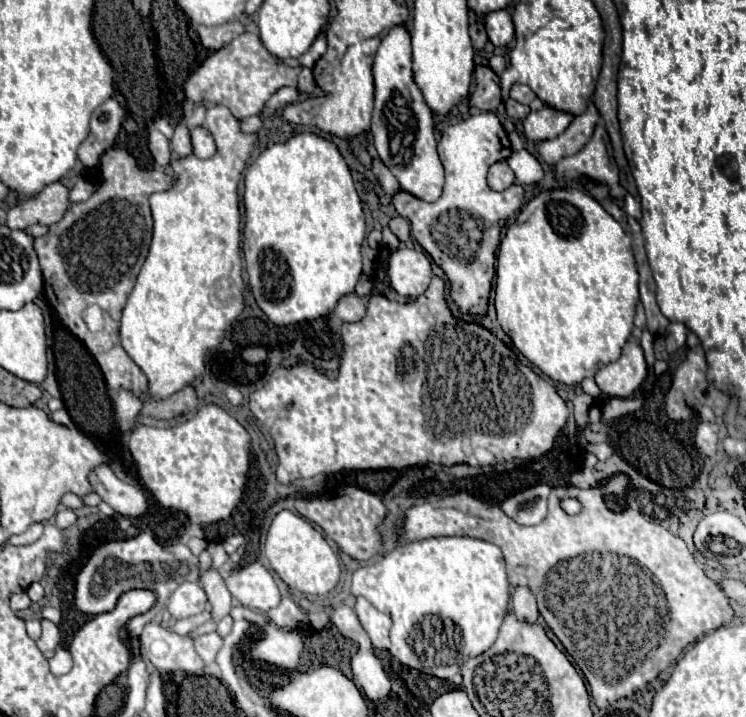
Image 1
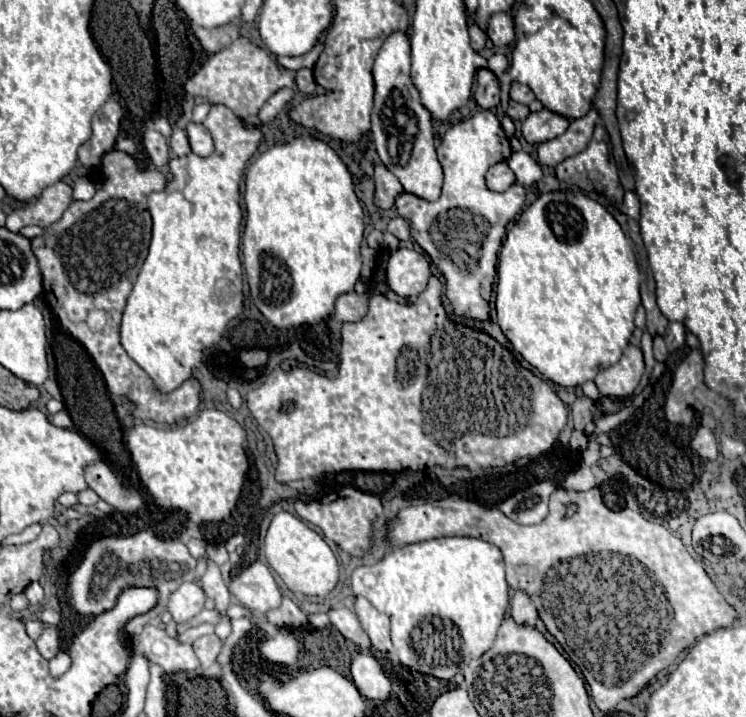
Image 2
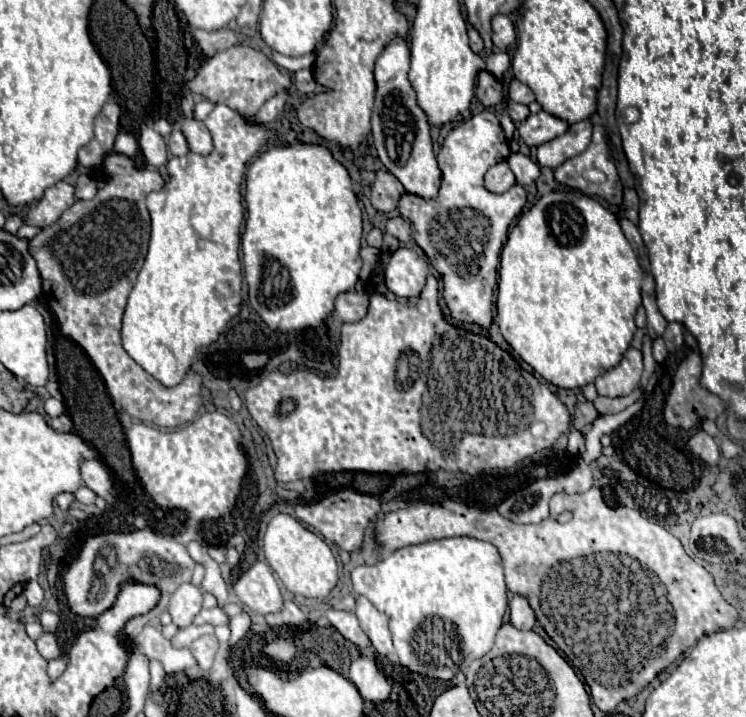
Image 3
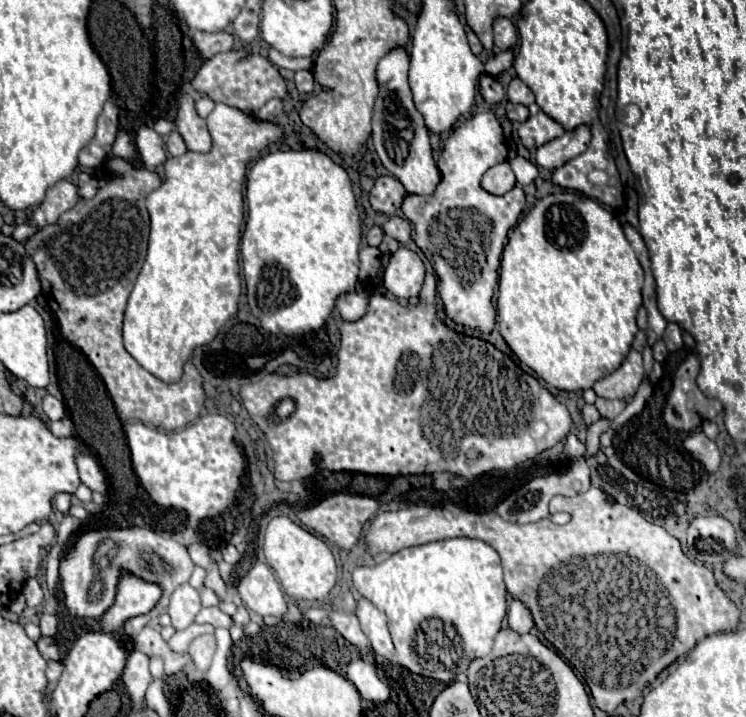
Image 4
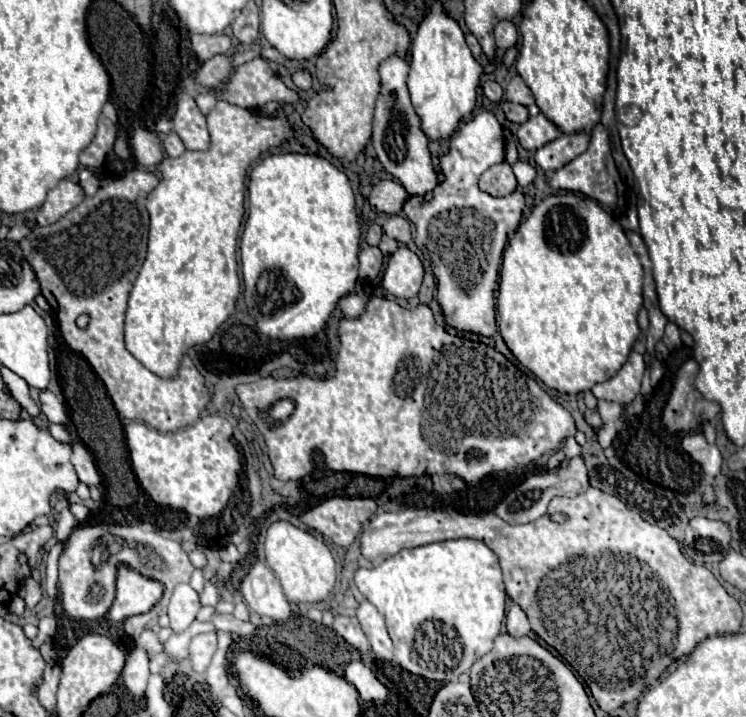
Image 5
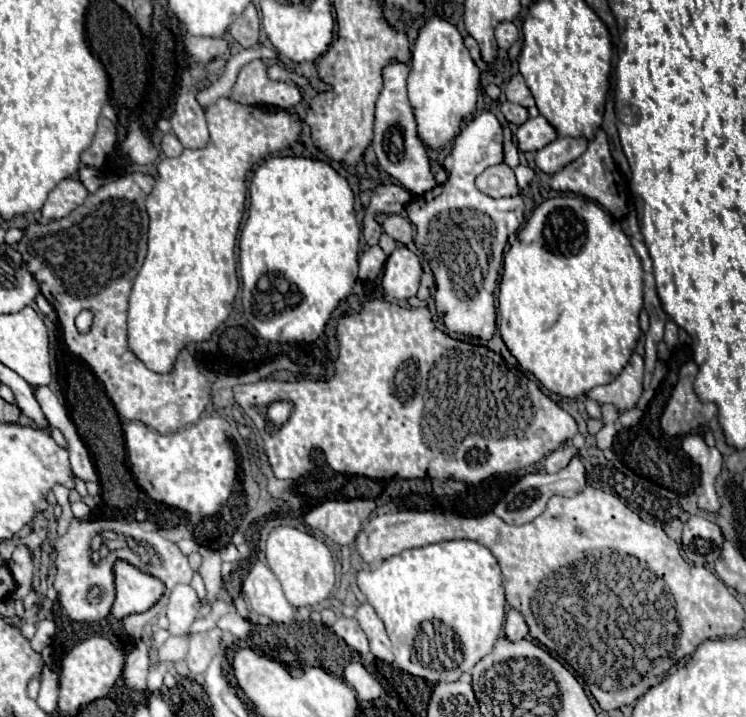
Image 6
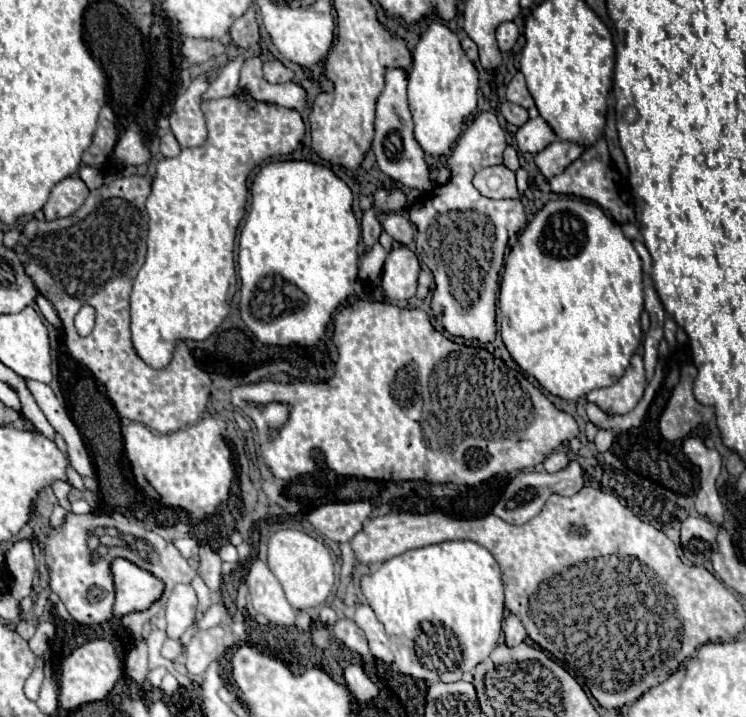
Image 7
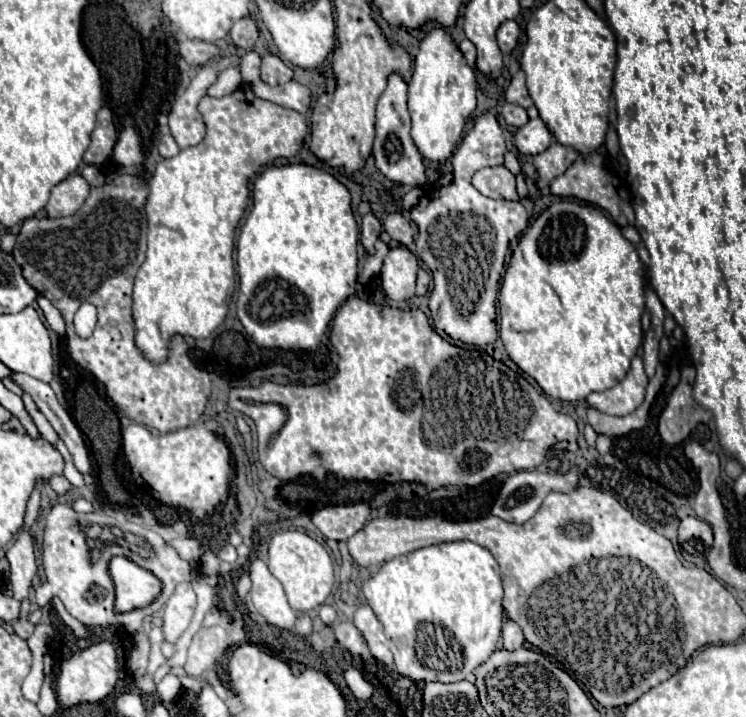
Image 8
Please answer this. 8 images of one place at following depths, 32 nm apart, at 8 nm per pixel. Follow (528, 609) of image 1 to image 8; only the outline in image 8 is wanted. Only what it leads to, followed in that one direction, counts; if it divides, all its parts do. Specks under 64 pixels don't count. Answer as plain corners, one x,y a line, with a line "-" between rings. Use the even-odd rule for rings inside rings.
506,620
502,626
502,648
512,652
512,650
518,650
522,646
524,646
524,634
520,632
520,628
516,628
516,624

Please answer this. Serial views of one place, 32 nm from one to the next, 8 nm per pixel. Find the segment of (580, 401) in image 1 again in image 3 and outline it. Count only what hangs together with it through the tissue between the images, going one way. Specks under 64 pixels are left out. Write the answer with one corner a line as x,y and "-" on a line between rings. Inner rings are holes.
584,400
584,402
580,402
580,404
576,406
576,420
574,420
574,426
576,426
578,430
582,430
584,426
592,424
598,416
600,416
600,414
594,410
594,406

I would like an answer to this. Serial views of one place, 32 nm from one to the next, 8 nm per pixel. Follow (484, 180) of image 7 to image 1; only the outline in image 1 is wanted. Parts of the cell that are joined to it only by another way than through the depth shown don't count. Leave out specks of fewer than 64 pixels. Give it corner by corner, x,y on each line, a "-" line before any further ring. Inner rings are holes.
504,160
490,166
490,170
488,170
488,186
492,190
502,192
512,184
514,184
514,172
510,170
510,166

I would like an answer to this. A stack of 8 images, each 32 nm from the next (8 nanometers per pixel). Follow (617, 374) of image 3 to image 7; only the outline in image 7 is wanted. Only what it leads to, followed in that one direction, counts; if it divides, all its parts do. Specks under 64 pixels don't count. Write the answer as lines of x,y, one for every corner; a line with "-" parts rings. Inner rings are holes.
634,354
628,370
616,384
612,384
608,388
592,390
586,396
586,400
594,402
600,410
604,410
608,414
628,414
642,400
644,388
646,388
644,364
642,364
642,358
638,354

